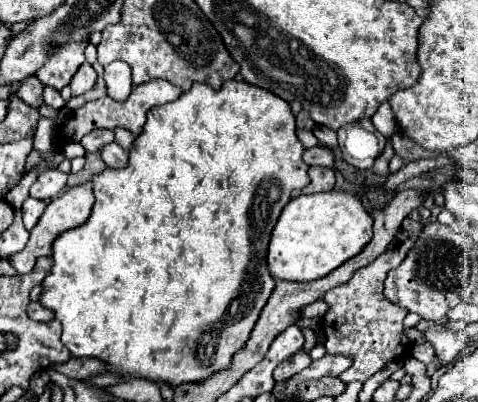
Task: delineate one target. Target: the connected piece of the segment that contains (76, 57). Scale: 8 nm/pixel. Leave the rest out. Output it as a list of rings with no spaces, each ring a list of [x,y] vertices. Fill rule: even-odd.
[[[70,42],[60,46],[52,58],[36,72],[40,82],[44,86],[52,86],[56,90],[62,90],[64,86],[70,84],[72,76],[84,62],[84,52],[80,52],[80,44]]]

